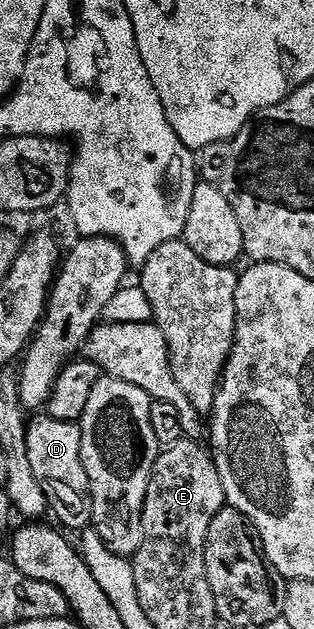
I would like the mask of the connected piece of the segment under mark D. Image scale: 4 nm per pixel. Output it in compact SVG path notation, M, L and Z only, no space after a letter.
M48 415L41 416L37 422L29 425L27 451L31 459L31 471L35 471L37 478L46 486L62 485L65 488L61 497L69 501L69 509L75 516L92 514L93 492L89 489L87 471L81 458L83 438L80 424L72 421L57 421Z

